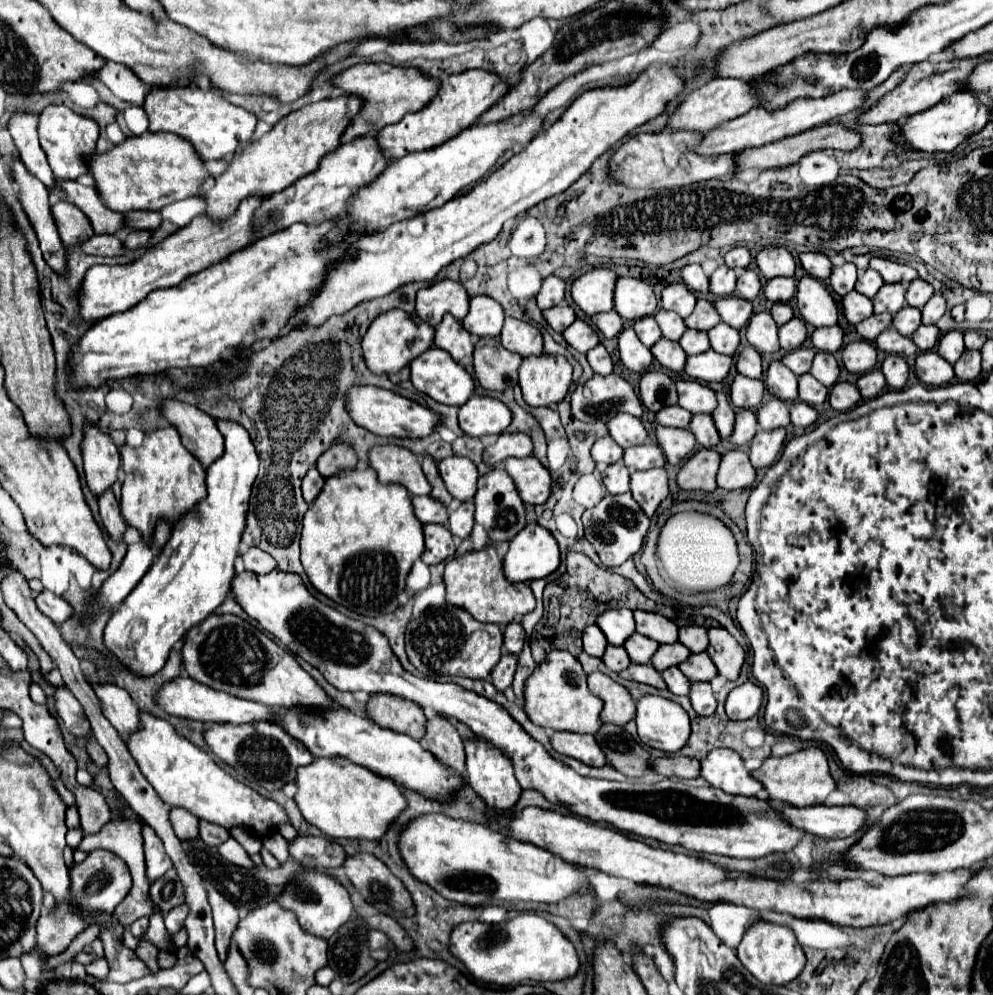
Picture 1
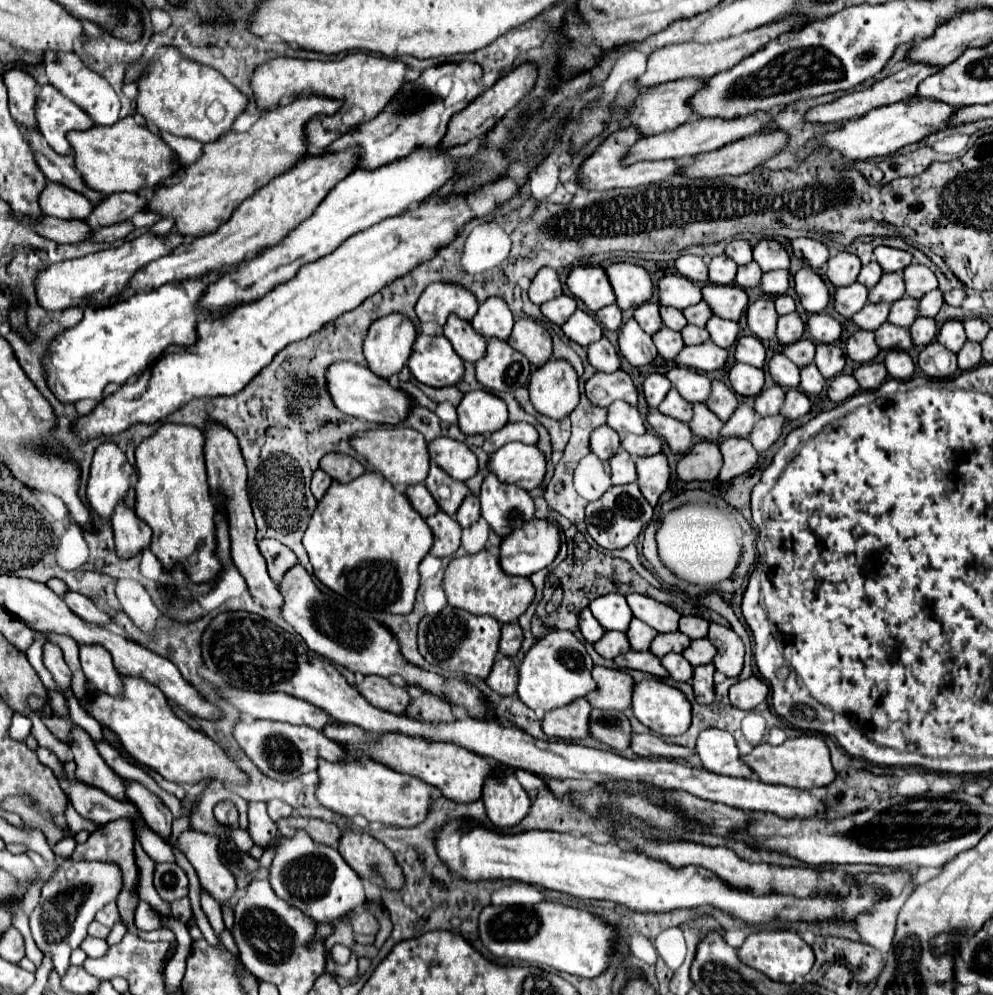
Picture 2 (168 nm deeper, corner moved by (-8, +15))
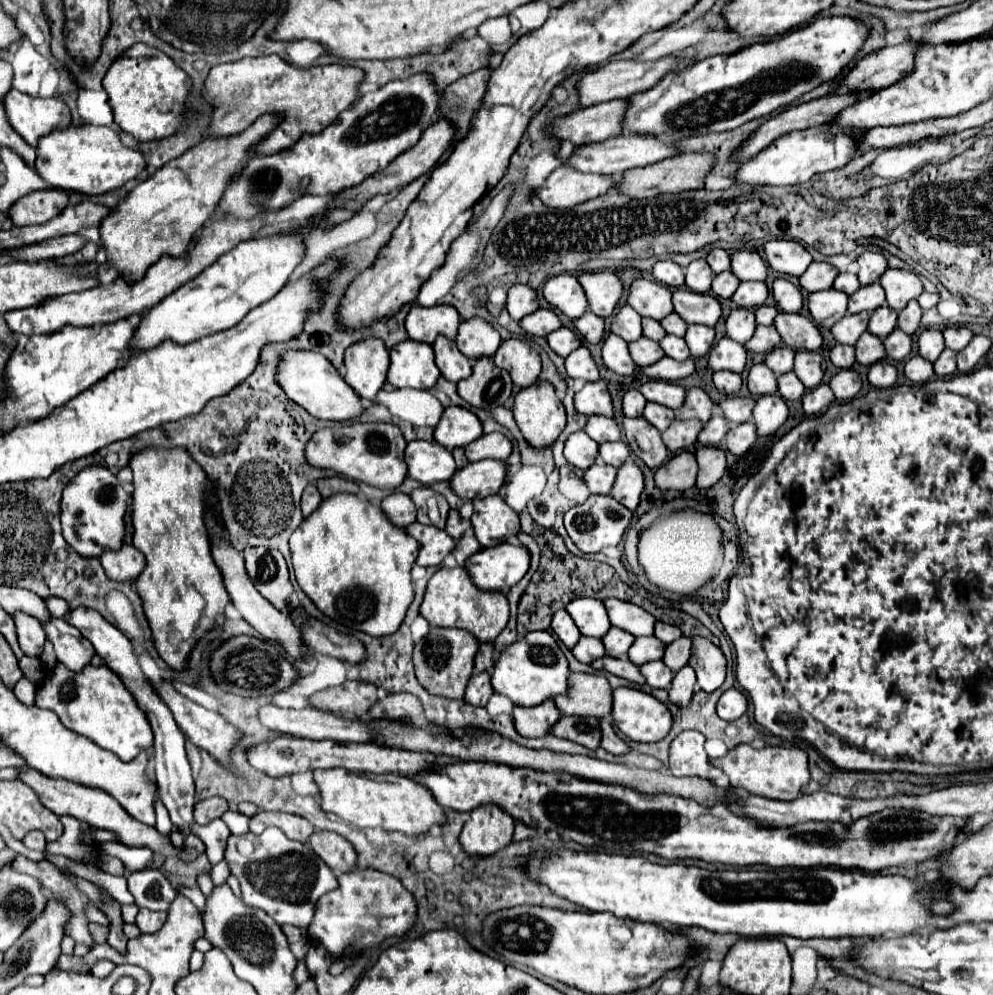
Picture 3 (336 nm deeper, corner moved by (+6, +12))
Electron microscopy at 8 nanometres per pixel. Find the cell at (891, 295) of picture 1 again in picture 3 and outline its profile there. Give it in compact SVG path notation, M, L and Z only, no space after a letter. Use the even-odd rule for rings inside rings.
M871 283L867 287L861 287L849 297L849 313L861 313L861 311L875 311L877 307L885 305L885 291L879 283Z

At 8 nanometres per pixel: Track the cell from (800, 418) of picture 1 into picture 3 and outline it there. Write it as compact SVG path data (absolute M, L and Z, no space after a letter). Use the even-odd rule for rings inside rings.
M765 395L757 399L753 409L753 421L757 425L757 435L775 433L789 417L789 407L781 395Z

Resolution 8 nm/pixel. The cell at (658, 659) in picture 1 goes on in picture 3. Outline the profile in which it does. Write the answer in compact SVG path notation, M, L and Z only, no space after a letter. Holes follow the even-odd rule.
M637 637L629 649L629 659L635 665L643 665L655 659L663 659L663 651L665 643L661 643L657 637Z

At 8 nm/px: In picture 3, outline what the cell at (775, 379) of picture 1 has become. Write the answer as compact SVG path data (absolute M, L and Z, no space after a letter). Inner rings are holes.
M759 363L749 369L747 387L749 387L751 395L755 395L755 397L771 395L771 393L777 393L777 377L773 371L769 371L769 367L765 363Z

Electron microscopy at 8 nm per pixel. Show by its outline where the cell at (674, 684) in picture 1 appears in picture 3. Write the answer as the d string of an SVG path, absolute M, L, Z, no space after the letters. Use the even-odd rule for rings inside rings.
M649 661L641 665L641 673L647 679L647 685L657 689L669 689L673 679L673 671L663 661Z

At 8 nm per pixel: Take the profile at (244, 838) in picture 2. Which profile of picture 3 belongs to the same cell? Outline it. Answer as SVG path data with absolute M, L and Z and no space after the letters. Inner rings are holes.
M217 819L217 821L213 821L213 823L205 825L205 827L193 823L191 829L193 829L193 833L199 835L201 841L205 843L205 847L207 847L205 853L207 853L209 861L211 861L213 865L219 863L219 861L225 857L227 839L229 839L229 835L231 835L231 831L227 829L227 825L225 825L221 819Z

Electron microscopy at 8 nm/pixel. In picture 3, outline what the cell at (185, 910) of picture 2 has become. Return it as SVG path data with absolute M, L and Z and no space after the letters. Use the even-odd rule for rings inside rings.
M139 909L137 915L137 927L141 929L141 933L153 933L159 931L161 925L165 923L167 913L165 911L149 911L149 909Z

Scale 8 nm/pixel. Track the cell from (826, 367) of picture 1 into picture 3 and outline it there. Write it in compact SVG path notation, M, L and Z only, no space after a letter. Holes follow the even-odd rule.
M797 351L795 369L797 377L803 381L807 389L813 389L823 379L823 355L819 351Z

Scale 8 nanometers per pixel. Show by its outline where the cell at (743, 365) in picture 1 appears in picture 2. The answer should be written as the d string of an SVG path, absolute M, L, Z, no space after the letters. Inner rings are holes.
M743 336L737 340L735 346L735 360L743 364L751 364L755 368L763 368L765 362L765 348L755 336Z

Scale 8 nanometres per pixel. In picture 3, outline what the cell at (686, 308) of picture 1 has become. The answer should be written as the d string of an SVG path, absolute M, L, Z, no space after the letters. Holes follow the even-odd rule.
M637 279L633 281L629 289L627 303L641 315L641 317L653 317L661 321L665 315L673 313L673 301L671 301L671 289L649 281L649 279Z

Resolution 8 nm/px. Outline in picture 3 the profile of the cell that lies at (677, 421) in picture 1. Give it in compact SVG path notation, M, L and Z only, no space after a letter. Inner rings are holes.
M647 403L643 417L645 417L645 419L651 423L651 425L655 425L659 431L665 431L665 429L667 429L667 427L673 423L675 413L673 413L669 407L665 407L665 405Z

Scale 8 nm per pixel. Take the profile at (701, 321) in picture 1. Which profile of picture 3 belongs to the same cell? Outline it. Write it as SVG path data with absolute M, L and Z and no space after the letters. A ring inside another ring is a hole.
M671 313L671 315L667 315L665 319L661 319L661 325L665 327L667 333L673 333L673 335L677 335L677 337L685 337L687 323L685 323L677 313Z

